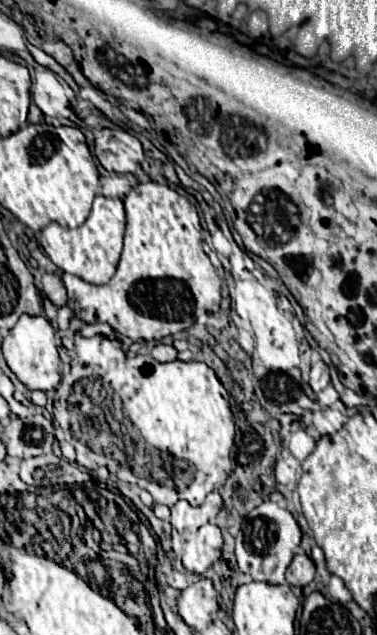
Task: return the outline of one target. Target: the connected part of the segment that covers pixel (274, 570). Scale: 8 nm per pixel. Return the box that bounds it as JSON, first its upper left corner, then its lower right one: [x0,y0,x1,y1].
[236,502,300,584]

